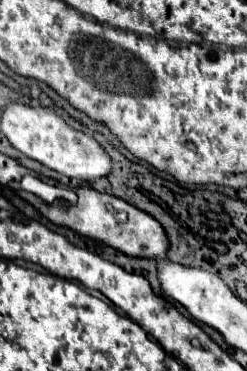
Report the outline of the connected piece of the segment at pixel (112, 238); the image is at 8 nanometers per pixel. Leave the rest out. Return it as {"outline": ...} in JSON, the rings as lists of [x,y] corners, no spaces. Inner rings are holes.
{"outline":[[[74,188],[74,192],[78,194],[78,204],[70,206],[68,210],[52,210],[52,206],[46,206],[40,198],[30,196],[28,202],[44,216],[48,218],[52,224],[56,226],[66,226],[74,232],[78,232],[80,236],[98,240],[126,256],[136,256],[136,258],[154,258],[154,260],[166,260],[166,248],[170,246],[168,236],[164,232],[164,228],[160,226],[158,220],[154,220],[150,214],[138,210],[136,206],[124,202],[122,198],[116,198],[112,194],[106,192],[98,192],[94,188]],[[112,210],[124,210],[128,214],[128,220],[124,224],[116,222]]]}

